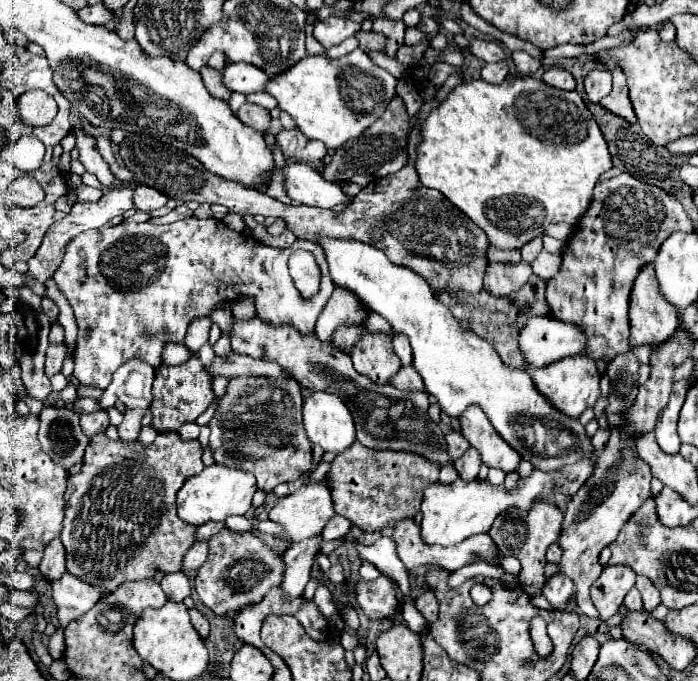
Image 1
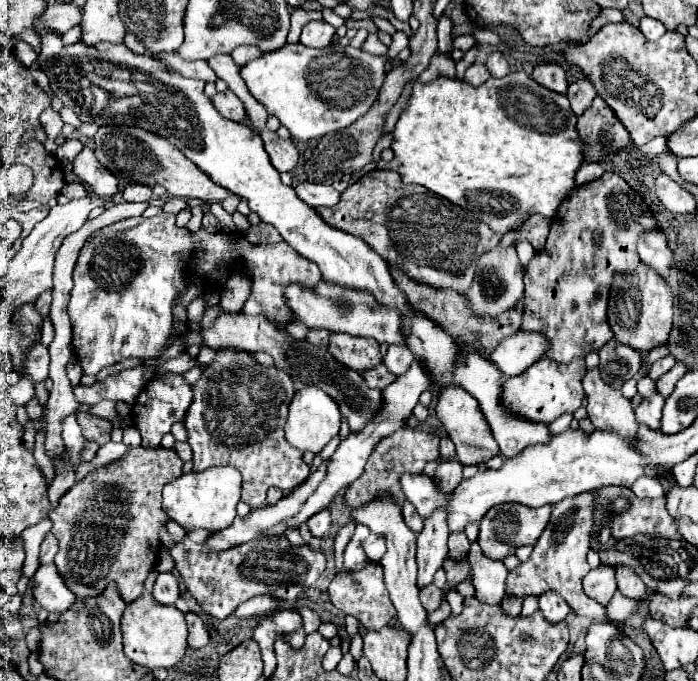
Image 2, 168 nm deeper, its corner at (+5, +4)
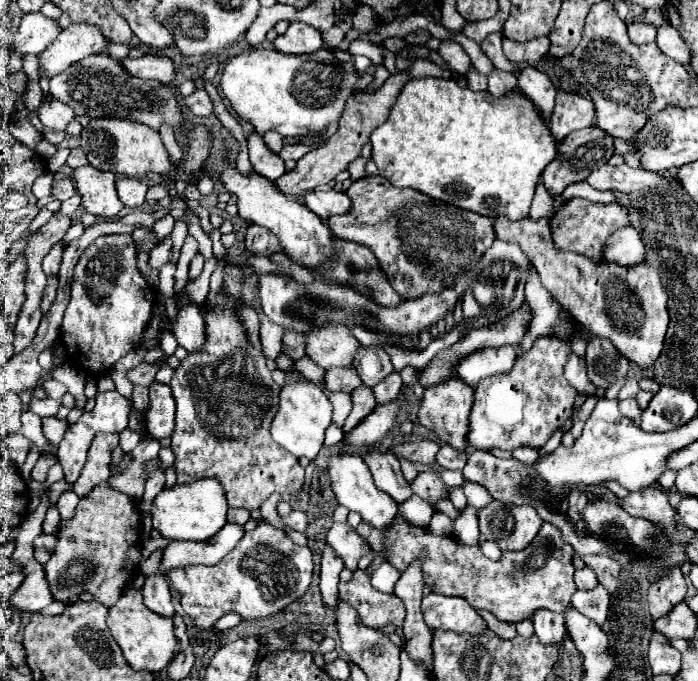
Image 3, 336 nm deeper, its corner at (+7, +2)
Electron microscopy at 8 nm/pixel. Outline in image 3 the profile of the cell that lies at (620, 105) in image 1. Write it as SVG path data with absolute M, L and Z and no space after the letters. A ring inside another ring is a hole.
M590 126L590 128L584 128L584 130L578 130L578 132L568 134L566 140L558 146L558 152L560 152L560 156L556 156L558 170L554 170L554 174L552 174L552 164L548 164L548 168L544 168L544 172L542 172L544 186L546 186L546 190L552 196L562 194L564 188L570 186L570 184L574 184L574 182L586 180L586 176L594 168L606 164L608 158L612 156L612 152L614 152L614 142L612 142L612 136L608 136L604 130L600 130L596 126Z

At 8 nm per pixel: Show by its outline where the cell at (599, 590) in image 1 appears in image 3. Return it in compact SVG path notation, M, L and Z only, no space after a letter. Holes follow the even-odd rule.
M588 566L574 572L574 582L576 582L576 588L580 588L580 590L588 590L588 588L594 588L598 584L594 570Z

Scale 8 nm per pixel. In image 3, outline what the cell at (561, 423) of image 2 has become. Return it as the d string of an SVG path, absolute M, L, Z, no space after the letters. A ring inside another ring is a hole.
M523 446L512 451L512 456L526 466L532 465L539 457L539 451L535 448Z

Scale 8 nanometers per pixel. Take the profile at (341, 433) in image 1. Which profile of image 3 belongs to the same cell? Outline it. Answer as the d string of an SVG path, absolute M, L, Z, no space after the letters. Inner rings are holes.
M300 380L292 384L284 384L280 388L280 402L278 402L278 412L272 418L270 424L270 434L272 440L284 446L288 452L292 452L296 458L306 456L310 460L316 458L318 450L322 448L324 442L324 432L332 422L332 404L328 402L324 390L312 382Z

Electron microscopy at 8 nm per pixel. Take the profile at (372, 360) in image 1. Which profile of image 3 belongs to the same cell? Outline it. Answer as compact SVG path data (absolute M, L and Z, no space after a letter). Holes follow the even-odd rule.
M326 322L306 334L306 354L324 370L338 366L350 368L358 346L358 340L342 324Z

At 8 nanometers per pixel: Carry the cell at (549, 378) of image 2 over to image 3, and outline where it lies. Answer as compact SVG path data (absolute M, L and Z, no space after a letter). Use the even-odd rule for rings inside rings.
M556 336L538 338L532 350L516 360L512 372L480 380L474 388L474 406L468 424L468 448L542 448L564 424L564 420L570 418L578 394L564 378L564 364L568 354L570 342L564 342Z

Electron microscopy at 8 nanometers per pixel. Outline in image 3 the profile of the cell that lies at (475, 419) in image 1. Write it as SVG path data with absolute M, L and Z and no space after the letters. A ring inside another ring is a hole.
M454 376L452 380L444 380L444 384L434 384L432 388L424 388L424 396L422 396L420 410L418 410L418 422L424 428L432 430L442 442L464 452L466 432L468 432L468 416L472 410L472 402L474 402L474 388Z

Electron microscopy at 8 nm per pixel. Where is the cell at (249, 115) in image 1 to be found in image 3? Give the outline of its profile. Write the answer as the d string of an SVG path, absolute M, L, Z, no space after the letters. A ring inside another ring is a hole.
M196 90L194 94L184 98L184 106L194 114L194 116L210 116L212 114L212 100L208 98L206 90Z

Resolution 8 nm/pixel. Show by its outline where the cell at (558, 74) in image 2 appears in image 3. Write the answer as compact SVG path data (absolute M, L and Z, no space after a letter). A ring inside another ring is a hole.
M526 66L518 76L518 90L524 96L528 96L528 100L532 100L536 112L540 112L540 118L548 122L552 116L554 98L556 98L554 82L550 82L550 78L538 68Z

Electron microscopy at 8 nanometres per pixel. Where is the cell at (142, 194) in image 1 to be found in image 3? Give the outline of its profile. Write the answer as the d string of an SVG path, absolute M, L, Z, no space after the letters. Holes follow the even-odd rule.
M138 178L116 180L116 192L118 192L118 198L124 202L124 206L130 206L130 208L142 206L146 190L148 190L148 184L144 180L138 180Z

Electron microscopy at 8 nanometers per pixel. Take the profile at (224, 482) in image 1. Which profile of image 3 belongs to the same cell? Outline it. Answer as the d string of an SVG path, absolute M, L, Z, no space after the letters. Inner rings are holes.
M204 478L192 484L176 484L174 488L164 488L152 500L152 528L160 532L166 540L190 540L204 542L210 540L226 524L228 502L218 480Z

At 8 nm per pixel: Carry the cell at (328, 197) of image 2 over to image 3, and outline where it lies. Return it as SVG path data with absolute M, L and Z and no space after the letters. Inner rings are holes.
M312 190L304 196L304 202L306 202L308 210L312 210L322 220L326 220L330 216L346 214L352 208L350 198L344 192L336 192L336 190L326 190L326 192Z

